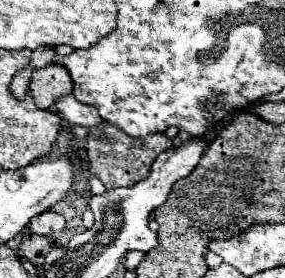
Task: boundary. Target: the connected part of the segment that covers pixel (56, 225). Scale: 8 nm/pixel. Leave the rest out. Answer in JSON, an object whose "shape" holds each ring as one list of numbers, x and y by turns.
{"shape":[[46,210,46,214,38,214,38,218,30,220,28,226,34,234,42,234,42,236,50,236,54,232,60,232,66,228,66,222,60,214,56,214,54,210]]}

